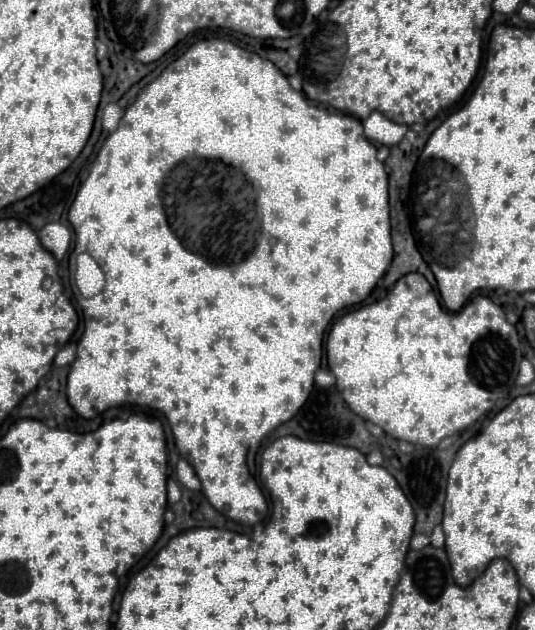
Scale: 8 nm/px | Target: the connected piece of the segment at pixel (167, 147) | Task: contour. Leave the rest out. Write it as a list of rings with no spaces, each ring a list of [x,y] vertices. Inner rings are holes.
[[[220,37],[202,39],[189,46],[185,54],[181,54],[151,84],[147,84],[137,94],[135,102],[125,110],[119,128],[103,142],[89,176],[81,184],[69,210],[68,219],[75,230],[74,248],[69,254],[71,286],[85,322],[83,336],[77,342],[75,362],[71,364],[67,376],[66,394],[71,407],[83,418],[95,418],[107,408],[123,404],[141,404],[163,412],[173,430],[176,447],[195,468],[207,500],[235,522],[247,526],[261,522],[267,514],[267,502],[253,476],[256,462],[247,462],[247,458],[257,453],[265,437],[264,430],[254,428],[267,428],[269,434],[273,428],[297,414],[313,389],[315,372],[321,365],[323,334],[333,314],[345,306],[365,300],[389,268],[393,260],[393,246],[387,176],[384,163],[377,160],[375,146],[363,136],[361,122],[345,114],[331,114],[323,108],[311,106],[302,92],[291,88],[287,76],[271,60],[247,52]],[[79,254],[91,254],[107,276],[105,290],[91,298],[83,298],[75,282]]]

